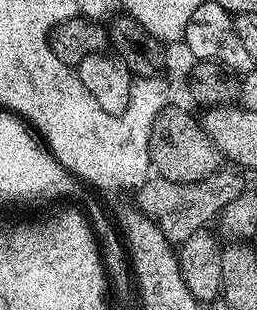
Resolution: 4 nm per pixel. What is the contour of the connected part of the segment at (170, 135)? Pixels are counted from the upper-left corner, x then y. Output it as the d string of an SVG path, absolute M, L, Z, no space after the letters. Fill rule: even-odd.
M171 108L156 119L150 136L150 164L153 172L172 183L196 183L208 179L223 168L224 158L220 150L208 139L201 120L190 113Z

